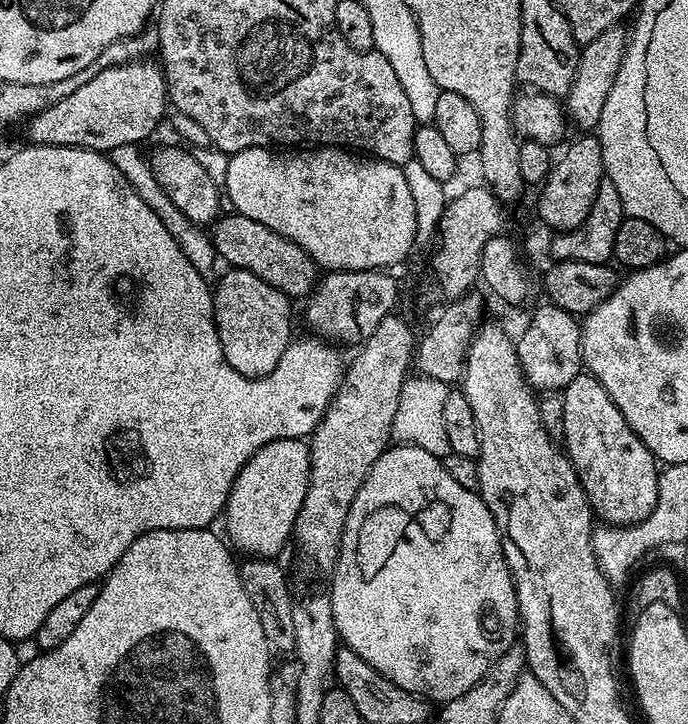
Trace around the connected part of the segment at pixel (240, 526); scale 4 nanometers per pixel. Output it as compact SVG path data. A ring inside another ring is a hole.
M275 440L245 462L226 505L227 539L233 549L241 548L251 557L279 557L279 552L293 539L298 510L302 510L306 498L311 465L312 454L304 440Z

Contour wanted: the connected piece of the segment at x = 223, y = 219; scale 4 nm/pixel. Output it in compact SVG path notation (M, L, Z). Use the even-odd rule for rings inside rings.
M237 212L221 215L210 237L217 257L229 267L250 270L289 298L307 297L318 282L318 266L294 241Z

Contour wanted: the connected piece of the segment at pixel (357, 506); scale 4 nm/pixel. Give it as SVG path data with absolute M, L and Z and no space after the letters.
M397 443L390 446L374 462L370 474L362 482L354 502L350 506L350 514L346 518L346 526L340 543L340 556L331 573L332 609L336 623L337 637L347 647L352 648L358 657L370 662L378 674L390 678L394 686L402 686L402 690L422 696L429 702L447 702L466 694L484 677L486 670L507 648L513 647L518 640L518 609L516 606L516 587L512 585L512 572L504 557L504 547L500 541L500 528L496 524L492 512L480 497L479 491L472 491L460 486L444 468L444 461L439 456L430 454L413 444Z

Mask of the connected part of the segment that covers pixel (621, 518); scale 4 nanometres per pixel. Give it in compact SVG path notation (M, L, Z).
M591 374L575 376L562 390L564 397L564 438L563 447L566 449L572 465L576 468L578 478L592 503L593 513L600 516L605 525L630 525L642 522L654 510L658 498L658 482L660 473L658 461L638 438L634 430L622 418L618 406L606 394L602 382L598 382Z

